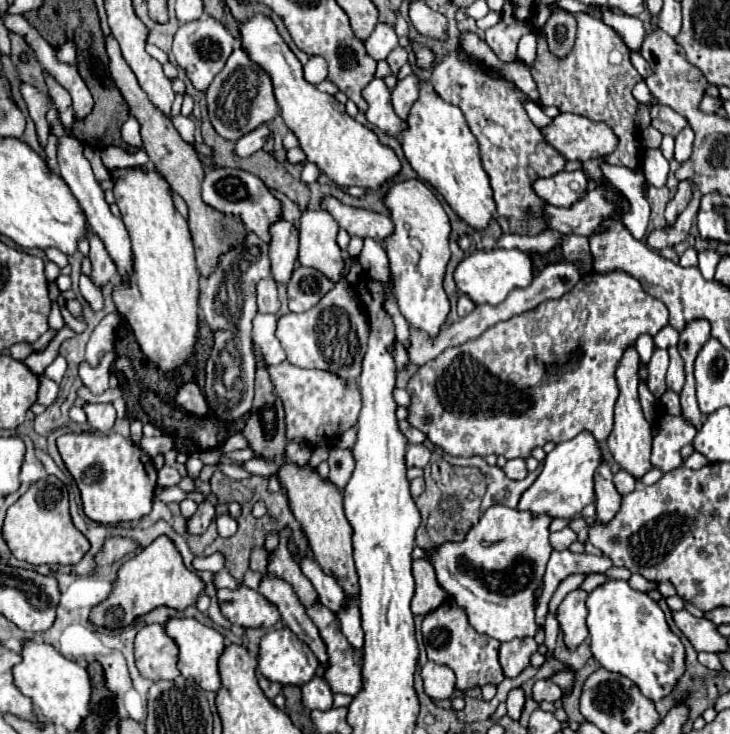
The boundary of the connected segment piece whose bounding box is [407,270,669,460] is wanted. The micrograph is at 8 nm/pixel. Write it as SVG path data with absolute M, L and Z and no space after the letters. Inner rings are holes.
M615 270L615 272L609 272L609 274L597 274L597 272L591 272L591 274L585 274L571 292L567 292L565 296L561 296L559 300L547 300L543 302L541 306L537 306L535 310L531 312L525 312L521 316L513 316L511 320L505 320L505 322L499 322L495 324L495 328L489 328L487 332L483 332L483 336L475 338L475 340L469 340L461 346L453 346L453 348L447 348L445 352L441 352L435 360L423 364L417 374L409 380L409 394L411 394L411 406L409 406L409 424L419 428L421 432L427 434L427 438L439 446L443 452L447 452L449 456L463 456L463 458L471 458L471 456L489 456L489 454L495 454L495 456L505 456L507 460L511 458L523 458L527 460L531 456L531 450L537 448L537 446L545 446L547 442L563 442L563 440L571 440L575 438L581 430L589 430L599 442L605 442L607 436L611 434L611 428L613 428L613 408L615 408L615 400L619 396L619 388L617 388L617 380L615 380L615 368L619 366L619 360L623 358L623 352L631 346L635 346L635 340L641 336L641 334L649 334L649 336L655 336L663 326L667 326L667 308L663 302L659 302L657 298L649 296L639 280L635 280L633 276L621 272L621 270Z

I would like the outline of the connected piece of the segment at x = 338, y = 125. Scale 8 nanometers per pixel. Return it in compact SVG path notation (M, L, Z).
M255 14L239 24L241 46L247 56L259 64L273 82L273 94L281 108L281 118L297 136L307 162L317 164L339 186L363 186L367 190L381 188L387 180L401 172L401 162L389 146L383 146L375 132L359 124L345 112L345 106L335 96L319 92L303 78L303 66L291 52L287 42L277 32L275 22L265 14Z

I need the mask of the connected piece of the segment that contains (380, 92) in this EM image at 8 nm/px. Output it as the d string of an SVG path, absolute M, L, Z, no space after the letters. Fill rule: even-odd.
M375 78L373 82L367 84L367 88L363 90L363 98L369 104L369 110L365 112L367 122L371 122L373 126L377 126L379 130L383 130L389 136L397 136L403 130L407 130L407 122L401 120L393 106L391 106L391 94L389 88L385 86L385 82L381 78Z

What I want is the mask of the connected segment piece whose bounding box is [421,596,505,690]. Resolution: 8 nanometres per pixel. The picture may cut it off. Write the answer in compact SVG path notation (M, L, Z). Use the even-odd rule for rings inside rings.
M451 596L445 598L445 602L437 610L425 616L421 630L423 630L423 640L429 660L435 664L449 666L455 672L457 690L469 690L483 684L499 686L505 680L503 668L499 664L501 642L491 636L483 636L475 632L475 628L471 628L467 620L467 614L463 612L463 608L459 608L459 604Z

